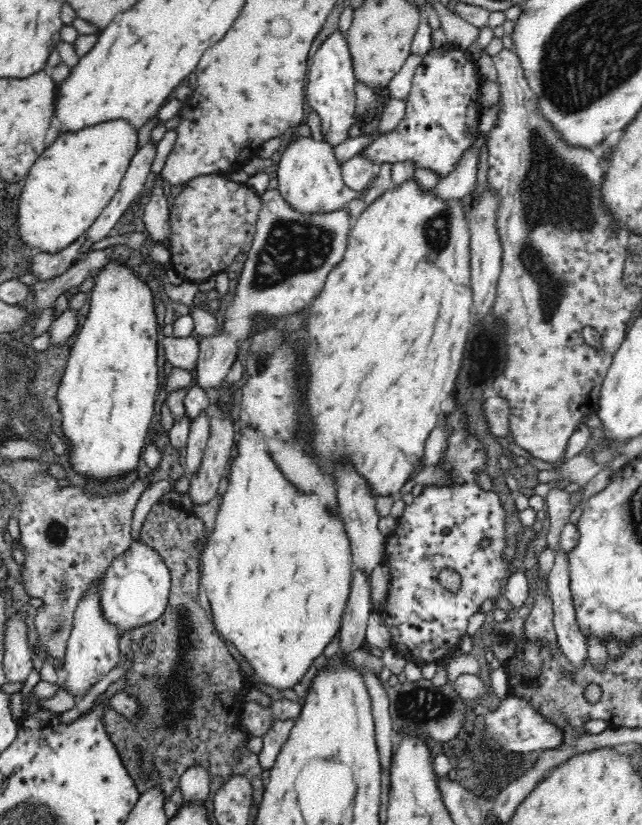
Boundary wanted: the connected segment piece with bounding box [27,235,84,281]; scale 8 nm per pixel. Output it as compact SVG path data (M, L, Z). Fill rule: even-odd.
M84 235L60 254L36 254L27 272L32 274L36 281L50 280L64 274L79 258L82 242L84 242Z

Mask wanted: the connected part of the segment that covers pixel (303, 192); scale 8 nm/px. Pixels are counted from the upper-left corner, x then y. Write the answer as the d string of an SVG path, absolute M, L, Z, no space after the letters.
M296 138L282 154L278 164L278 186L282 198L298 213L329 213L344 208L358 193L352 190L341 175L341 166L330 143L316 142L312 138Z

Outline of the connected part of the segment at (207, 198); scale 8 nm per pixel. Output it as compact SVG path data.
M206 174L200 178L192 178L175 198L169 216L170 236L168 238L171 256L167 268L173 278L178 281L186 280L198 284L207 281L211 276L215 276L228 267L234 266L235 257L245 248L250 248L261 208L260 195L248 184L236 183L218 174Z

